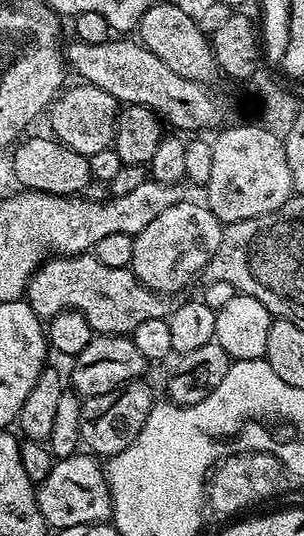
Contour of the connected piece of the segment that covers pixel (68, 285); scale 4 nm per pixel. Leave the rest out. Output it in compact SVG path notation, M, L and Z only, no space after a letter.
M94 253L52 256L36 270L27 286L25 301L41 320L50 320L62 310L76 310L85 316L96 335L130 336L144 320L167 318L173 309L168 295L150 290L137 280L129 268L109 268L101 264Z

